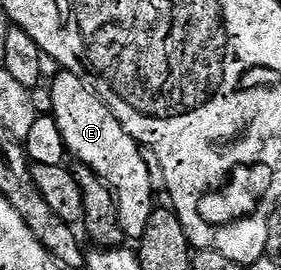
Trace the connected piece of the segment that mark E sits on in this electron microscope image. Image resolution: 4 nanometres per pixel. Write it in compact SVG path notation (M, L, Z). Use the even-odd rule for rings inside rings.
M61 72L51 83L51 91L51 117L59 124L59 132L63 132L66 151L72 157L74 154L80 165L87 167L113 191L122 235L126 239L139 240L143 232L147 232L147 224L155 209L153 178L149 175L142 147L125 131L123 124L110 112L109 107L76 74Z

